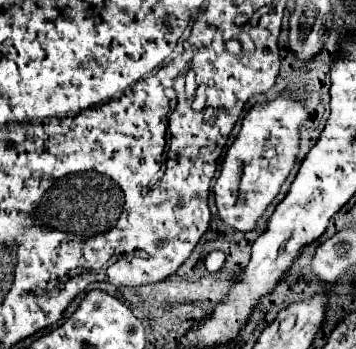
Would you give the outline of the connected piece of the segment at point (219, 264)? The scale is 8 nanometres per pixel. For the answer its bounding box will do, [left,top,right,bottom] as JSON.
[206,250,226,272]

